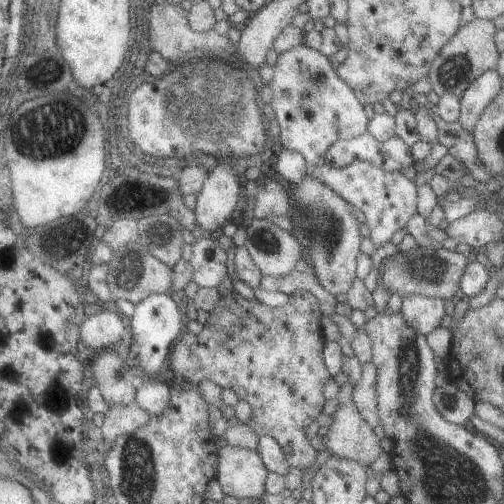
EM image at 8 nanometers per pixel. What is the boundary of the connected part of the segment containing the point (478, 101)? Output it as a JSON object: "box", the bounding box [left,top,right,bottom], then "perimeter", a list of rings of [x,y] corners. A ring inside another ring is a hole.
{"box":[458,69,501,133],"perimeter":[[[489,69],[469,83],[469,86],[460,94],[458,121],[463,130],[468,133],[472,131],[481,111],[500,89],[500,82],[501,78],[495,69]]]}

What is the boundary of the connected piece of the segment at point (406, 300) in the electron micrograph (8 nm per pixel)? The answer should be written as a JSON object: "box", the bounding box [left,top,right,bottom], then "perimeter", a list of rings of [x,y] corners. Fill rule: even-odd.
{"box":[398,295,443,335],"perimeter":[[[407,295],[402,298],[398,312],[405,324],[415,332],[426,335],[440,326],[443,318],[443,299],[424,297],[423,295]]]}

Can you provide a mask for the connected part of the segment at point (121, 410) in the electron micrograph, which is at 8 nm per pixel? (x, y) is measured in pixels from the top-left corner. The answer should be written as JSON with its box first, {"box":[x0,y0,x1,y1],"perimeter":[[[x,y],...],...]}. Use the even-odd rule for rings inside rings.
{"box":[99,404,149,443],"perimeter":[[[135,404],[109,407],[99,430],[103,438],[112,443],[119,435],[133,432],[143,426],[149,417]]]}

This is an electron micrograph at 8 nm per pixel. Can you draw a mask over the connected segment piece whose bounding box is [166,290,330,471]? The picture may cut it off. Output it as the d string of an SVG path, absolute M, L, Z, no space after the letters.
M300 290L293 291L289 296L289 302L281 307L268 307L257 300L246 300L234 291L220 296L215 308L208 312L209 318L201 332L192 335L185 331L172 344L166 367L169 377L181 376L194 385L209 379L222 389L231 389L239 400L245 400L251 406L249 420L246 420L249 428L258 437L267 435L273 438L281 447L289 467L306 471L314 461L316 450L305 436L305 427L317 420L321 413L325 401L323 388L330 374L322 359L324 340L317 299Z

